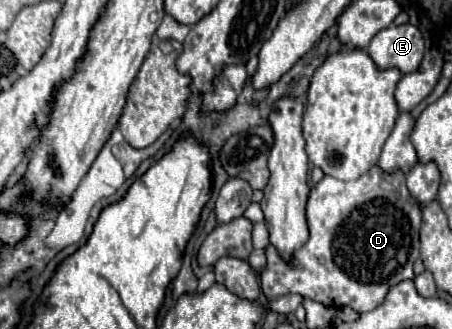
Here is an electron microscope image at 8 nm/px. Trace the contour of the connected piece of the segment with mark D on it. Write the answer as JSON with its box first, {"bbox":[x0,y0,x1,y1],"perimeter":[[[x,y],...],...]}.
{"bbox":[261,165,421,313],"perimeter":[[[373,165],[369,173],[361,175],[355,181],[343,181],[325,175],[309,193],[307,221],[309,221],[309,241],[299,251],[295,251],[291,263],[279,259],[275,247],[271,245],[267,247],[267,267],[261,273],[261,289],[267,301],[273,301],[289,293],[299,293],[305,299],[313,299],[323,305],[331,307],[351,305],[351,309],[365,313],[381,305],[385,293],[393,285],[415,277],[413,263],[419,257],[421,207],[409,193],[403,179],[403,171],[385,173],[381,167]]]}

